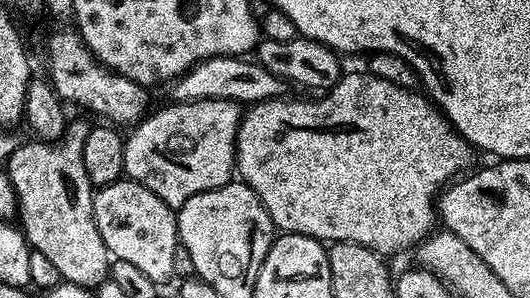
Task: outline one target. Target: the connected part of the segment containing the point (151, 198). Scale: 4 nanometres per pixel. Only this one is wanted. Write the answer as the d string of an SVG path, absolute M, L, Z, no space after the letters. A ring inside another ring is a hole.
M123 178L103 184L94 194L94 221L104 246L114 260L123 260L136 266L148 278L165 282L174 276L172 258L178 243L178 218L175 209L152 194L145 184Z

